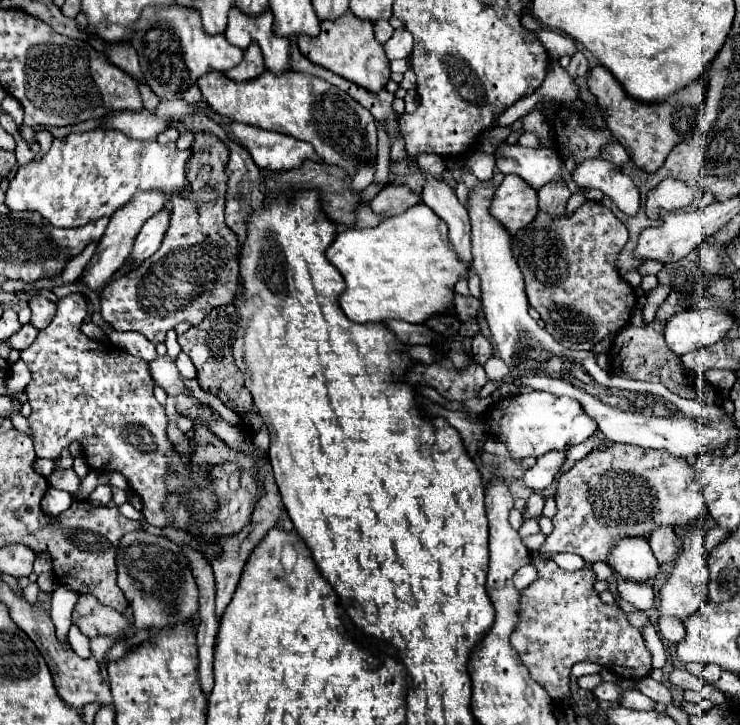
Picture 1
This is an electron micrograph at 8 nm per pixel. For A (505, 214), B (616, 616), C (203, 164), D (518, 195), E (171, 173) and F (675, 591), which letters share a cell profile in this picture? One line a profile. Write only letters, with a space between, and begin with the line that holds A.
A D
B
C
E
F

